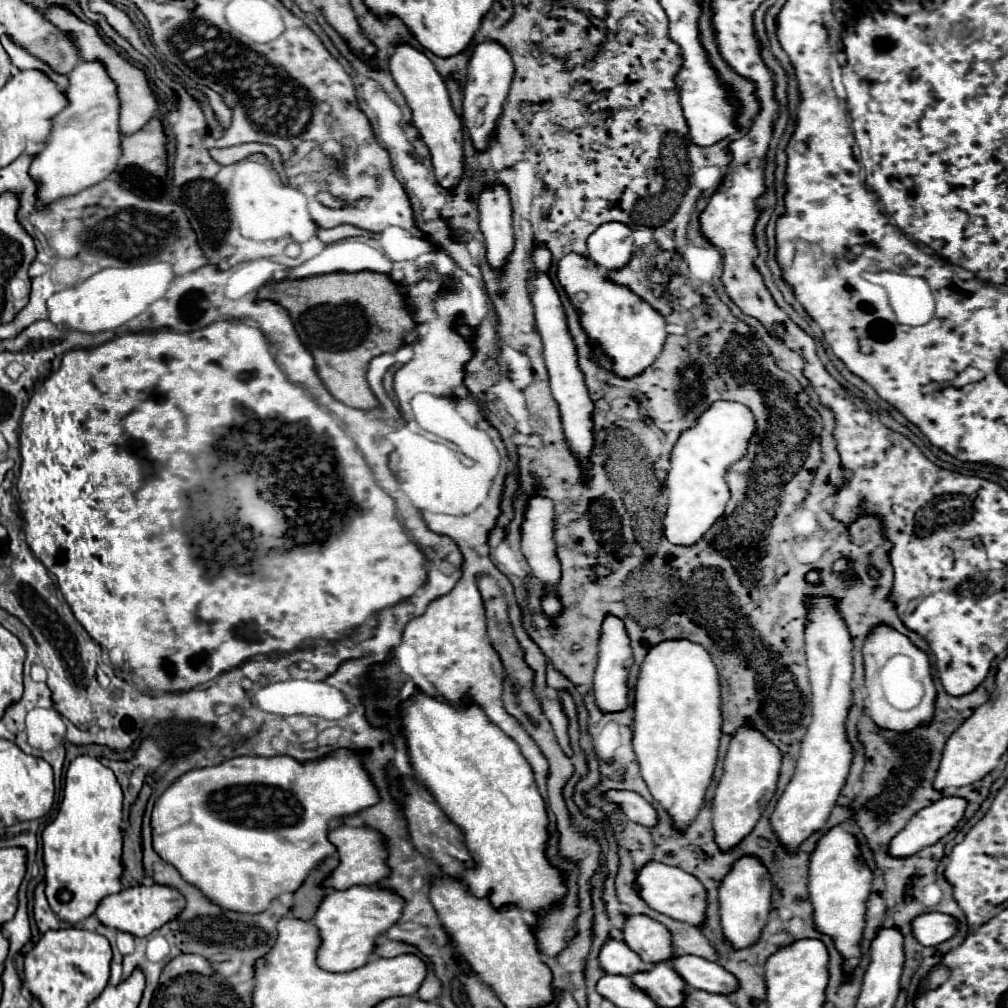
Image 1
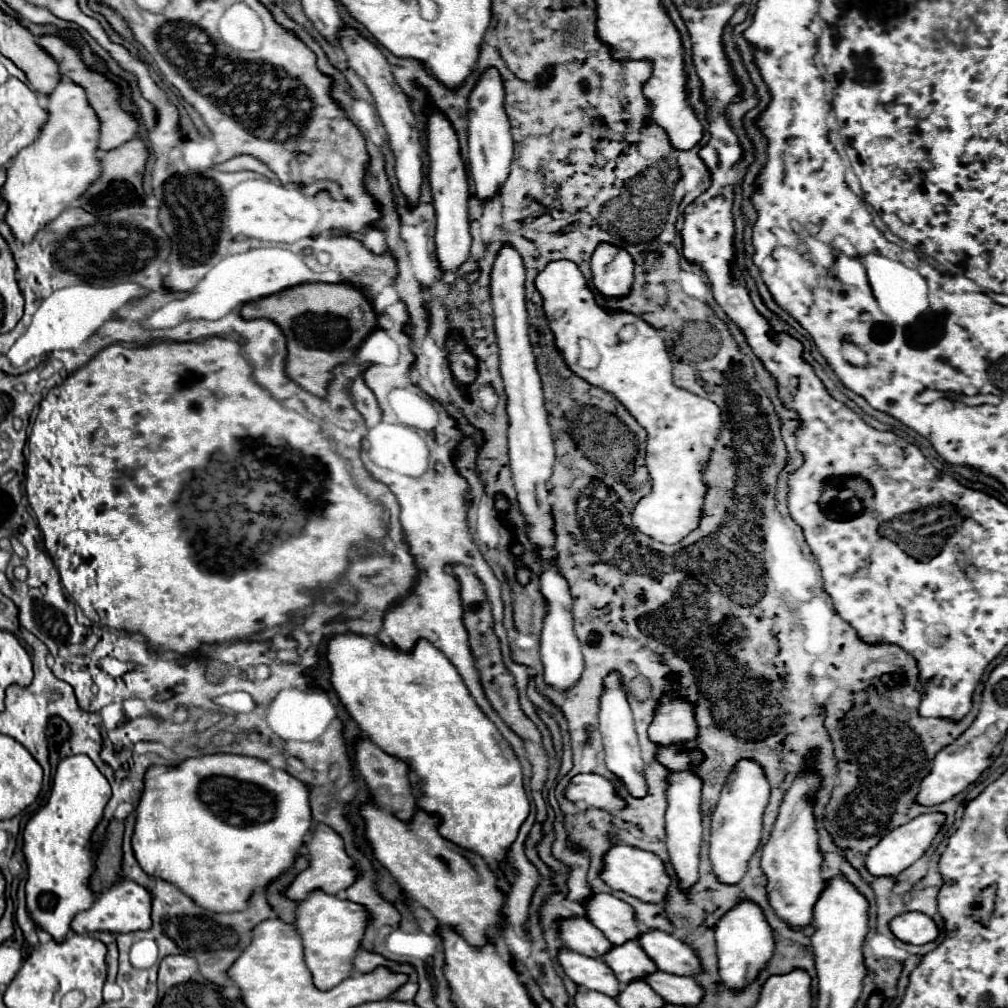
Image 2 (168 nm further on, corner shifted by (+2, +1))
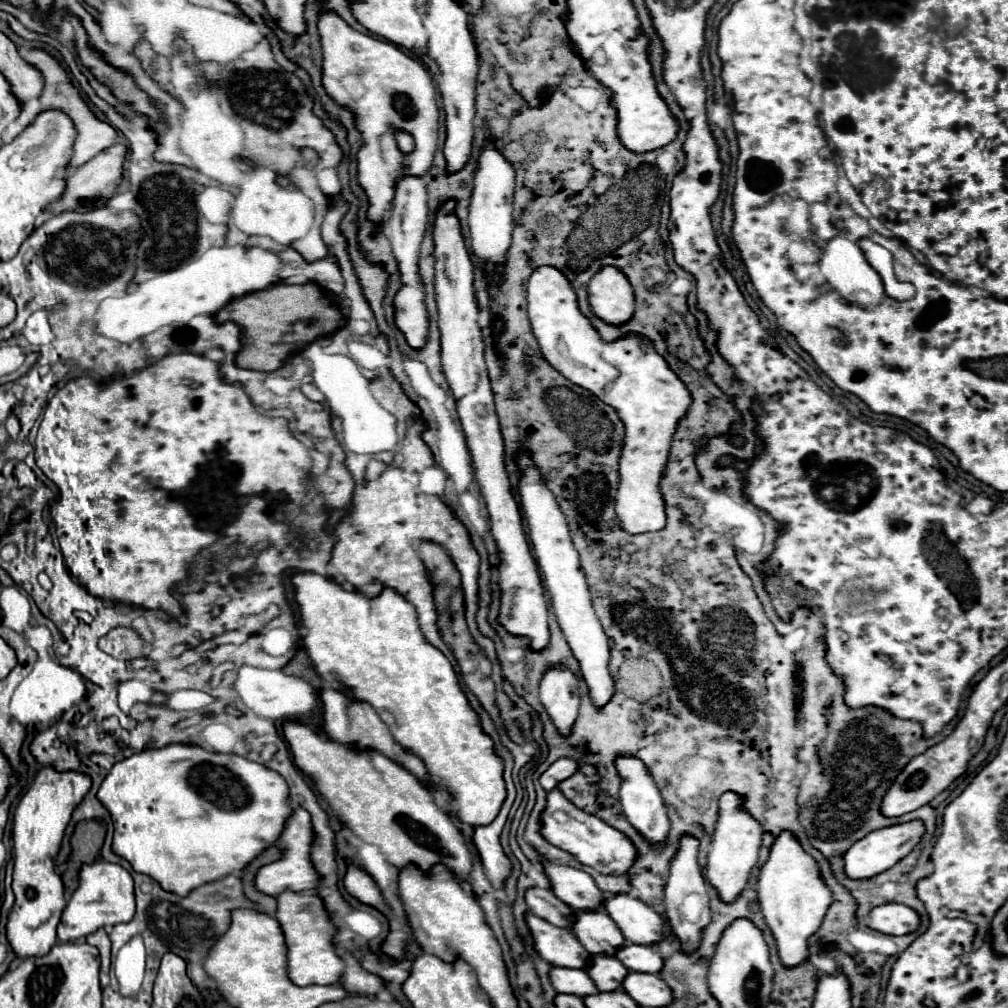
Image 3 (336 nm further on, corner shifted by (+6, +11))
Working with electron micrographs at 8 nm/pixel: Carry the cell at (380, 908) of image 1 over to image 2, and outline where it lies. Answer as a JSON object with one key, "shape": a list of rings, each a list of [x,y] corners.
{"shape":[[[314,890],[304,902],[298,904],[296,928],[304,940],[304,960],[320,990],[330,990],[354,974],[354,956],[360,948],[364,932],[370,924],[370,912],[356,902]]]}

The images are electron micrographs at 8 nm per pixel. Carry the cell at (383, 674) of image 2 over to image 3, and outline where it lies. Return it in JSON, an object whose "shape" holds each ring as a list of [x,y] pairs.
{"shape":[[[296,572],[290,582],[294,586],[294,600],[300,606],[300,626],[306,628],[302,642],[322,682],[348,692],[354,700],[368,700],[390,728],[394,740],[420,756],[428,772],[440,778],[440,784],[460,806],[462,822],[470,826],[490,824],[506,798],[502,760],[494,754],[490,736],[482,734],[478,714],[460,690],[452,664],[438,648],[424,640],[414,606],[394,588],[384,586],[378,596],[368,598],[364,592],[350,592],[316,572]]]}

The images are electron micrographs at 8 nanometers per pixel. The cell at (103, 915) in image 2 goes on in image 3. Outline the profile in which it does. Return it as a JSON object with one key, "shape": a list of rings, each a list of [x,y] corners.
{"shape":[[[98,858],[92,864],[84,864],[78,872],[78,888],[74,890],[72,898],[68,900],[62,912],[62,920],[58,924],[58,940],[78,942],[84,940],[88,934],[94,934],[98,928],[128,922],[132,920],[134,908],[136,904],[134,904],[132,876],[122,866]]]}

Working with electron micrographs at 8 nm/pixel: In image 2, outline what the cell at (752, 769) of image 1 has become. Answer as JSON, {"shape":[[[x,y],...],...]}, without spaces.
{"shape":[[[742,758],[722,786],[720,800],[710,820],[710,862],[720,882],[736,884],[748,870],[748,860],[762,838],[762,814],[770,800],[770,784],[764,768],[754,758]]]}

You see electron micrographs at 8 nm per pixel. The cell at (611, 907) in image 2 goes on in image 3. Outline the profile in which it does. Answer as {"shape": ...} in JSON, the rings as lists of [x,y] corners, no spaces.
{"shape":[[[542,858],[542,868],[544,868],[544,874],[550,880],[552,894],[556,898],[560,898],[564,904],[568,904],[570,908],[600,908],[600,896],[604,896],[604,894],[596,888],[592,876],[588,876],[586,872],[582,872],[578,868],[560,864],[560,862],[550,860],[550,858]]]}

